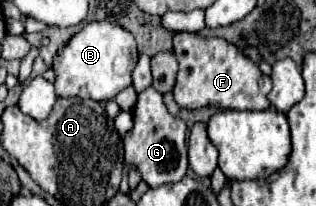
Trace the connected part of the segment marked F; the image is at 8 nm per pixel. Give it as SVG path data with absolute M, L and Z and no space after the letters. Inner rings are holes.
M178 32L174 36L174 54L178 58L178 76L174 86L174 98L182 108L200 108L200 106L218 106L218 108L232 108L232 110L268 110L272 104L268 102L268 92L272 84L268 84L268 76L260 72L260 68L234 44L228 44L222 38L202 38L188 32Z

